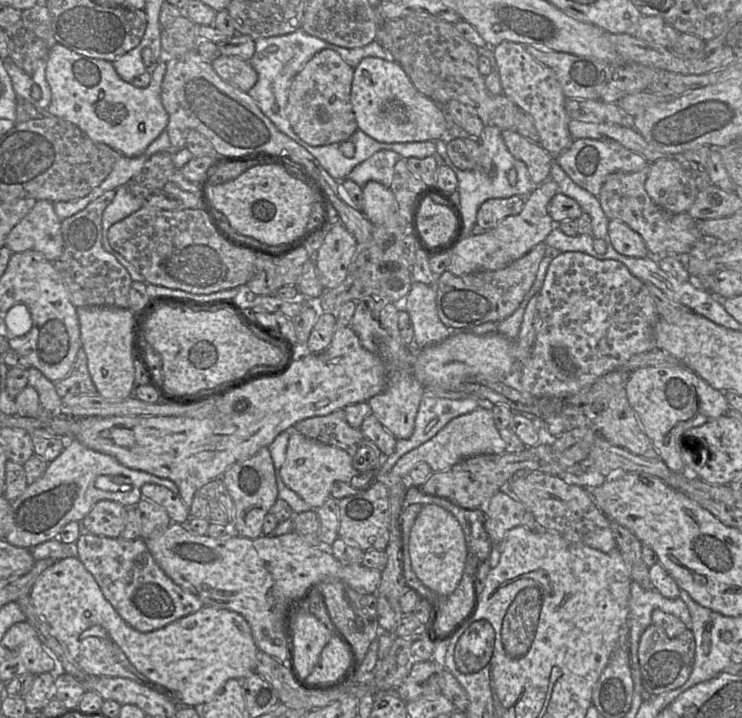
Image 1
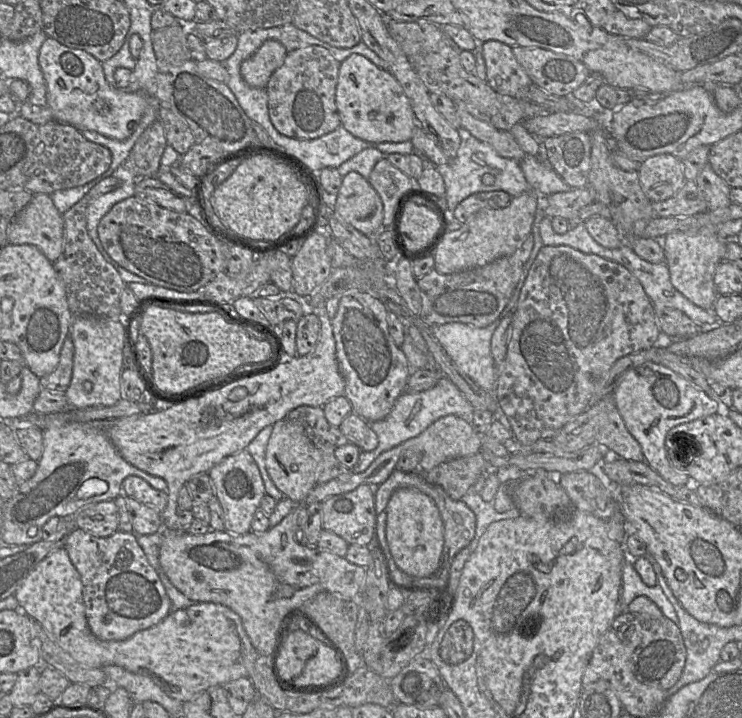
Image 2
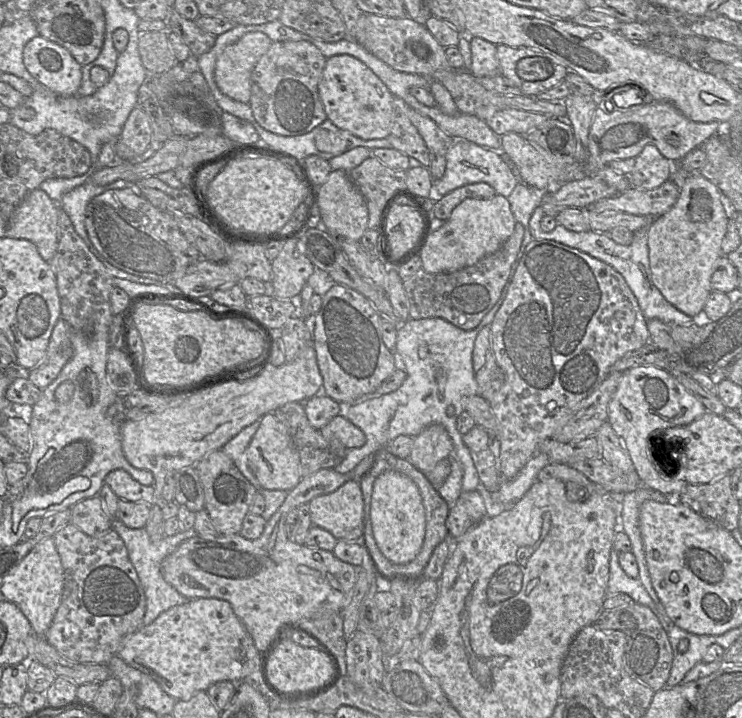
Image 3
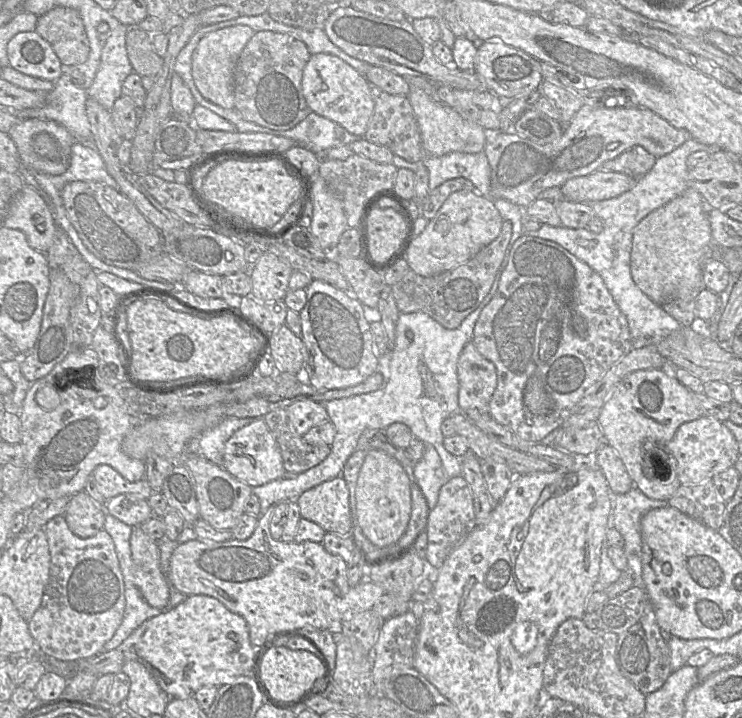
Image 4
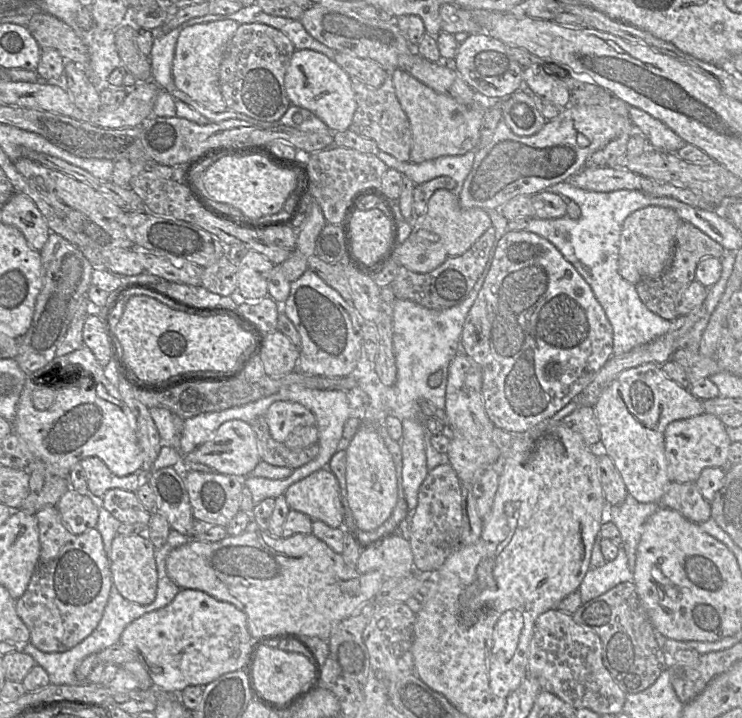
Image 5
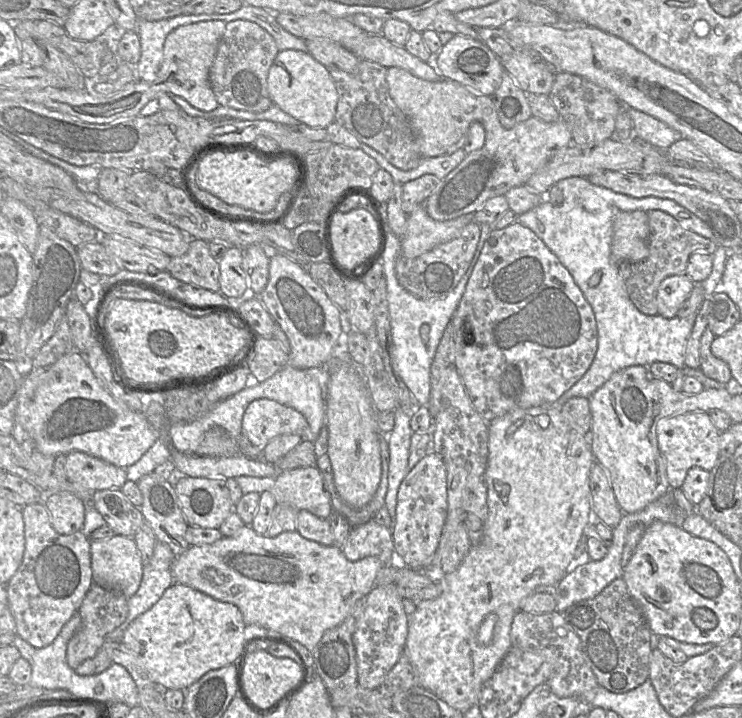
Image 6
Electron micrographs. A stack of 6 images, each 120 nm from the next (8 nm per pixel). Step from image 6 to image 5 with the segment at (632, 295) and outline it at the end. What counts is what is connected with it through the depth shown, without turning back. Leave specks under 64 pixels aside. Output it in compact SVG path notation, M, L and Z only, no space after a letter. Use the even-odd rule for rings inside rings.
M681 221L675 236L673 255L667 269L658 277L646 278L635 284L635 289L643 304L660 317L673 321L678 317L676 306L687 286L695 280L695 270L702 258L721 259L726 250L708 235L687 221Z

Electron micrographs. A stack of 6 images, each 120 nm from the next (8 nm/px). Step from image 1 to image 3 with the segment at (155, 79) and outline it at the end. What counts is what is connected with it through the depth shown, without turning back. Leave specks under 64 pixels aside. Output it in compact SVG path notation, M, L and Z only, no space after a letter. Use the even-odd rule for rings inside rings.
M38 35L24 46L23 63L51 92L63 97L77 96L82 65L64 47Z

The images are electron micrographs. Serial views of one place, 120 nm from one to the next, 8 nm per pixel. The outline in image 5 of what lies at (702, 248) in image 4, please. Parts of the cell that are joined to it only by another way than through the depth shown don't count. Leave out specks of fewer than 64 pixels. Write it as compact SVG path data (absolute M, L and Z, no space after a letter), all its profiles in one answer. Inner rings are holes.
M647 206L631 213L625 219L621 230L619 274L633 285L643 279L660 276L670 264L676 232L681 221L673 209L659 206Z

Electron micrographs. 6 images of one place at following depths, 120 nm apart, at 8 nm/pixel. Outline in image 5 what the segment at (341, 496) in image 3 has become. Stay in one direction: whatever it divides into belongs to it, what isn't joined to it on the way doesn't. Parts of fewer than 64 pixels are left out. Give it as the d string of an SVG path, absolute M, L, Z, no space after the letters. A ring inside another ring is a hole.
M320 469L293 483L284 495L290 509L320 520L332 528L343 528L344 508L337 478L328 469Z

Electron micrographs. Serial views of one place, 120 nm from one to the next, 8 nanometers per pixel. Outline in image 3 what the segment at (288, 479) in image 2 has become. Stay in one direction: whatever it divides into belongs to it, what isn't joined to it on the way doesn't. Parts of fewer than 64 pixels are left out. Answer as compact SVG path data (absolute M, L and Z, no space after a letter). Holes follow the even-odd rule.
M273 413L259 419L260 425L246 449L248 466L259 481L261 488L291 491L304 477L297 448L287 427Z

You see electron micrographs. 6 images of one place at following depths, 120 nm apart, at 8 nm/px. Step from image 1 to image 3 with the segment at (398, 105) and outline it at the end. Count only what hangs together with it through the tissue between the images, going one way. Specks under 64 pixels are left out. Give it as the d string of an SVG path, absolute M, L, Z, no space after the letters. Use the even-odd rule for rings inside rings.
M347 54L327 58L318 94L327 118L337 127L364 140L387 138L391 133L394 95L359 59Z

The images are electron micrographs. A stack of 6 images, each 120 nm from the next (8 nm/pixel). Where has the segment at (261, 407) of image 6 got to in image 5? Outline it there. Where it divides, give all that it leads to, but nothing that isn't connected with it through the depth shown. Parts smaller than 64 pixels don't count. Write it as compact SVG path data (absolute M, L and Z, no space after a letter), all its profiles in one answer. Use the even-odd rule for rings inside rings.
M275 401L263 416L272 438L284 442L297 427L316 425L316 416L308 408L297 402Z

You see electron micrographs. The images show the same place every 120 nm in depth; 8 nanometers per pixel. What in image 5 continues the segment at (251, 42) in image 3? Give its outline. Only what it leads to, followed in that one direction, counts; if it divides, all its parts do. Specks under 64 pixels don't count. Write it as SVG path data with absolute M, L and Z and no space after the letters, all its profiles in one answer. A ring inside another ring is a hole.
M233 20L195 24L183 28L177 38L172 65L174 84L177 89L213 112L228 109L219 86L219 69L227 46L239 25Z

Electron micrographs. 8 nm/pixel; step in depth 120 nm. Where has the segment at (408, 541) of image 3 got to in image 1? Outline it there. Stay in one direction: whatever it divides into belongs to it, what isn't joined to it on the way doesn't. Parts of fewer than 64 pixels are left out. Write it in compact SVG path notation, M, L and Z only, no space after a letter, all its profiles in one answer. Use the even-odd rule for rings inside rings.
M434 504L423 505L410 531L408 552L416 579L425 587L441 598L450 596L457 589L466 568L468 546L461 525L450 512Z

